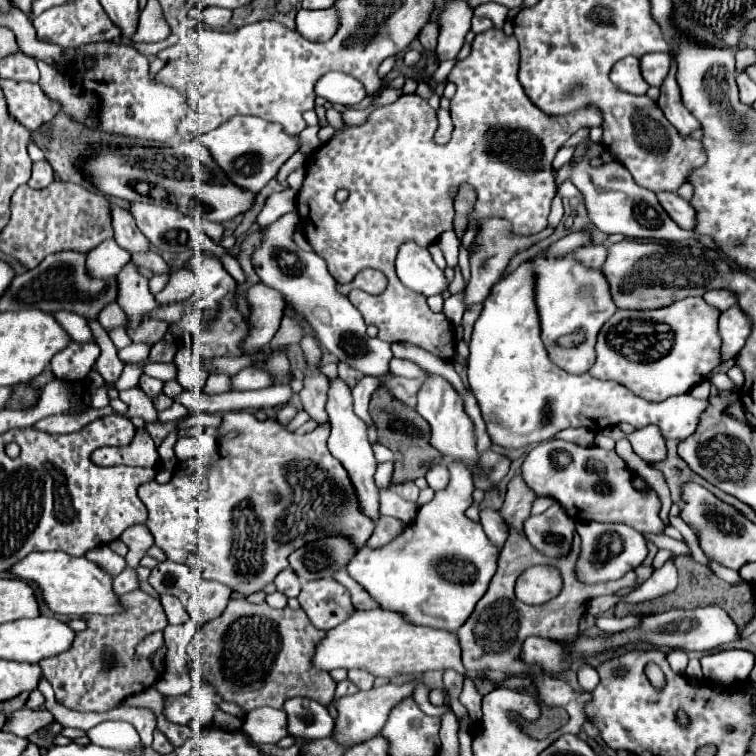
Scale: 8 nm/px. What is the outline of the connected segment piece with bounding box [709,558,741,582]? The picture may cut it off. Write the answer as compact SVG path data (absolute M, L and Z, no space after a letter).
M709 558L709 568L711 568L721 580L727 580L727 582L739 582L739 580L741 580L739 572L735 572L733 568L727 568L727 566L723 566L723 564L711 560L711 558Z

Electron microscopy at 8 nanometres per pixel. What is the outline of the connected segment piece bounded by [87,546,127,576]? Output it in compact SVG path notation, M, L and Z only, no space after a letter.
M97 546L95 550L87 552L87 558L91 558L93 562L99 562L99 566L103 566L105 570L111 570L111 576L117 576L123 572L125 558L121 558L119 554L115 554L109 546Z

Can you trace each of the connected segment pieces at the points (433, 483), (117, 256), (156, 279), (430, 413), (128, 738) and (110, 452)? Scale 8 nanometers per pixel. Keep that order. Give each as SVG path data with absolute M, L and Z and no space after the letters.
M433 464L431 466L431 470L427 472L427 482L429 482L429 486L437 492L437 490L443 490L445 486L447 486L447 468L443 466L443 464Z
M109 238L87 252L87 270L93 274L93 278L109 278L117 276L129 260L129 252L117 246L113 238Z
M169 266L169 272L167 272L167 274L155 274L155 276L151 278L151 292L157 294L159 290L163 290L165 284L169 282L169 276L171 276L175 270L177 270L175 266Z
M429 374L419 392L417 392L417 412L431 424L431 444L445 454L449 460L459 460L469 466L469 470L475 468L475 462L479 458L475 450L475 436L473 436L473 422L465 414L463 398L457 394L457 390L437 374Z
M105 720L93 726L87 732L87 738L93 744L111 746L115 750L133 750L139 744L139 734L135 732L135 728L127 722L115 722L115 720Z
M139 428L135 432L131 444L127 446L103 446L97 448L91 454L91 460L99 466L115 466L115 464L127 464L127 466L145 466L153 468L159 464L159 454L153 444L153 438L145 428Z

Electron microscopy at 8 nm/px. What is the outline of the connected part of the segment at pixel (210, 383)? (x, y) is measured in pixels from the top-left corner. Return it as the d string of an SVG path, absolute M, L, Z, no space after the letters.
M211 374L205 386L205 394L223 394L231 392L231 376L229 374Z

